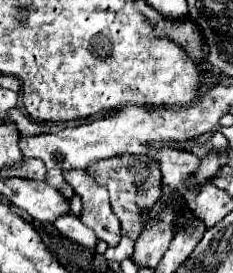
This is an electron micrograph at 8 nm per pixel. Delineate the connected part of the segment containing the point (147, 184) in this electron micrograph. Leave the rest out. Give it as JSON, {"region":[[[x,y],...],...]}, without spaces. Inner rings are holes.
{"region":[[[119,154],[119,156],[107,158],[107,160],[97,160],[85,172],[91,172],[91,176],[95,176],[95,182],[103,184],[103,188],[107,188],[111,208],[121,222],[121,236],[129,236],[131,240],[137,240],[143,230],[145,216],[151,212],[151,208],[163,194],[159,162],[151,160],[151,156],[147,156],[147,154],[139,154],[139,156]]]}

